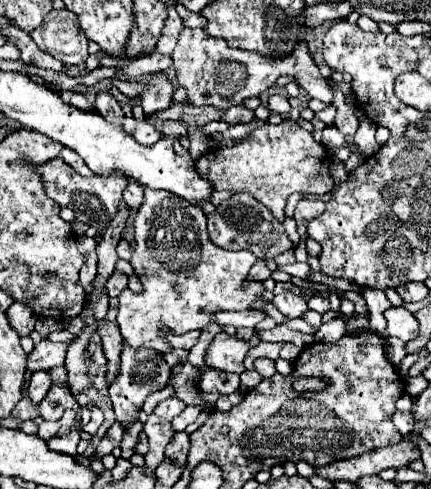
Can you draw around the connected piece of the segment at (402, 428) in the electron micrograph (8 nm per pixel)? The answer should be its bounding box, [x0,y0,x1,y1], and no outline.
[393,411,415,437]

